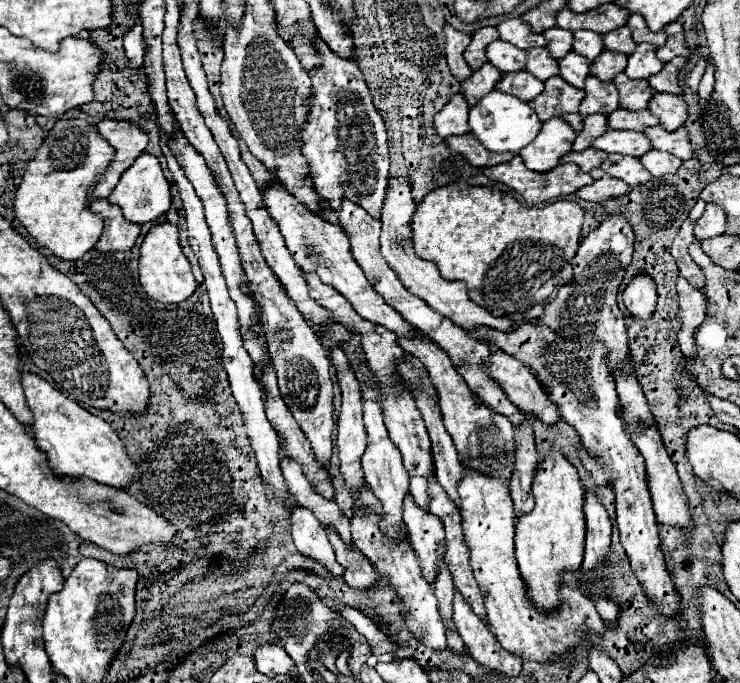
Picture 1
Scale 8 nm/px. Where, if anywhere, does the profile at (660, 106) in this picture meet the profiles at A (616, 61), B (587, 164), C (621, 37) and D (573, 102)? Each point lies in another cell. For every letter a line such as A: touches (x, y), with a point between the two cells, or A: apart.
A: apart
B: apart
C: apart
D: apart

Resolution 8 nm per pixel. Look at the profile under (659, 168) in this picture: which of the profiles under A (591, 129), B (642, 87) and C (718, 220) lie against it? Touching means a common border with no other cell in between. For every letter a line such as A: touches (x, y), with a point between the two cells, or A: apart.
A: apart
B: apart
C: apart

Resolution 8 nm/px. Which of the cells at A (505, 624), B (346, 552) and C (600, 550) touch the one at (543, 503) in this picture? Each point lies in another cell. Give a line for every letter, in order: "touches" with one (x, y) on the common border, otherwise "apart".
A: touches (524, 579)
B: apart
C: touches (584, 529)

